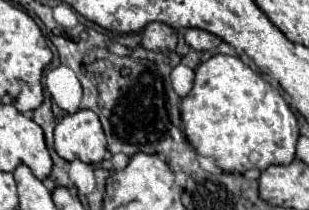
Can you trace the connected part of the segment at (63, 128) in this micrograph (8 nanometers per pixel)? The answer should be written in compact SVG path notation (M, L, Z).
M81 109L73 115L65 115L54 129L55 151L65 161L83 161L97 165L107 151L105 133L95 111Z

